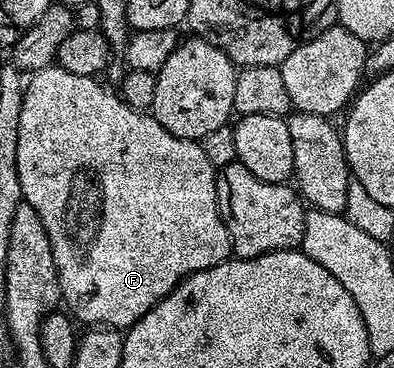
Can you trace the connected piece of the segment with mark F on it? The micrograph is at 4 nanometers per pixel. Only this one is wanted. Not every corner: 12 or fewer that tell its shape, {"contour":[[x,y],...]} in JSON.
{"contour":[[56,64],[19,112],[64,309],[128,328],[230,261],[218,171]]}

